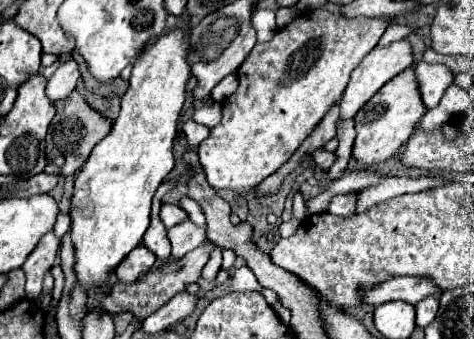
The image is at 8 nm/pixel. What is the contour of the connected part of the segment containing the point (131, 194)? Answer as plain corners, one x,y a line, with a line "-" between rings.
175,28
157,38
153,46
145,48
133,62
129,88
121,96
121,112
111,132
93,148
89,160
75,178
75,190
71,198
71,238
75,246
75,272
83,288
105,286
109,272
143,240
149,228
151,200
159,184
173,170
173,140
177,136
177,120
185,102
185,86
191,78
189,54
189,30

